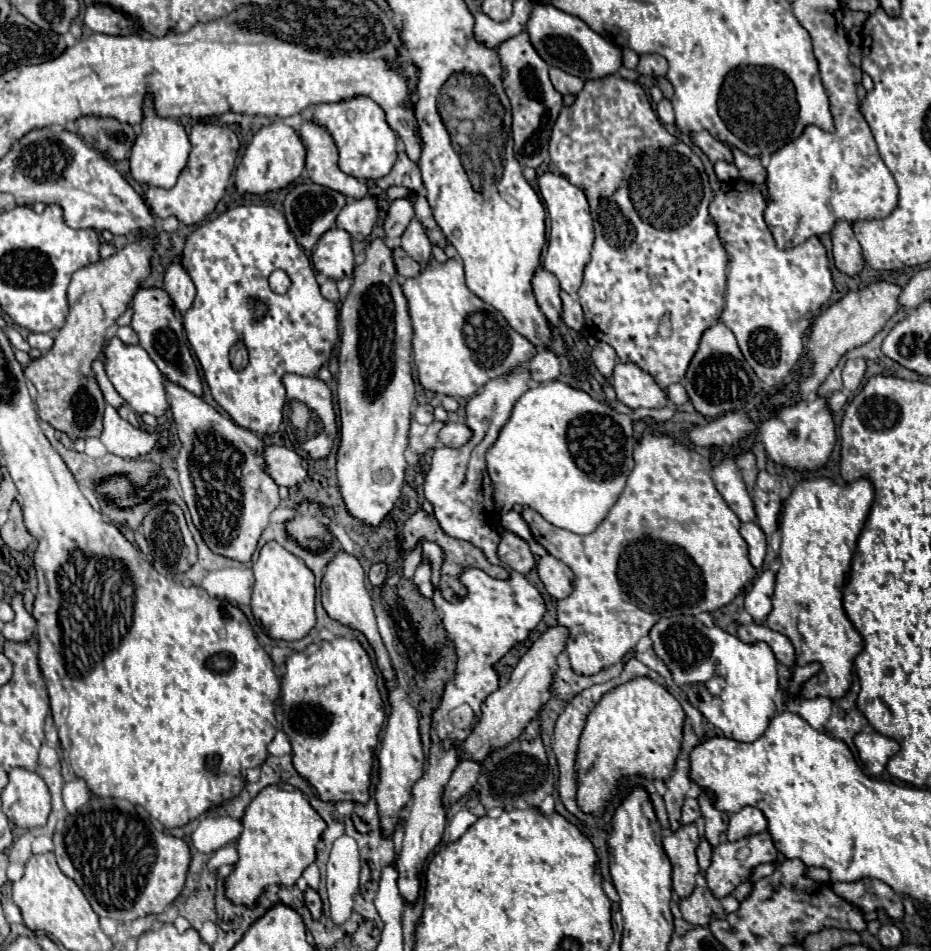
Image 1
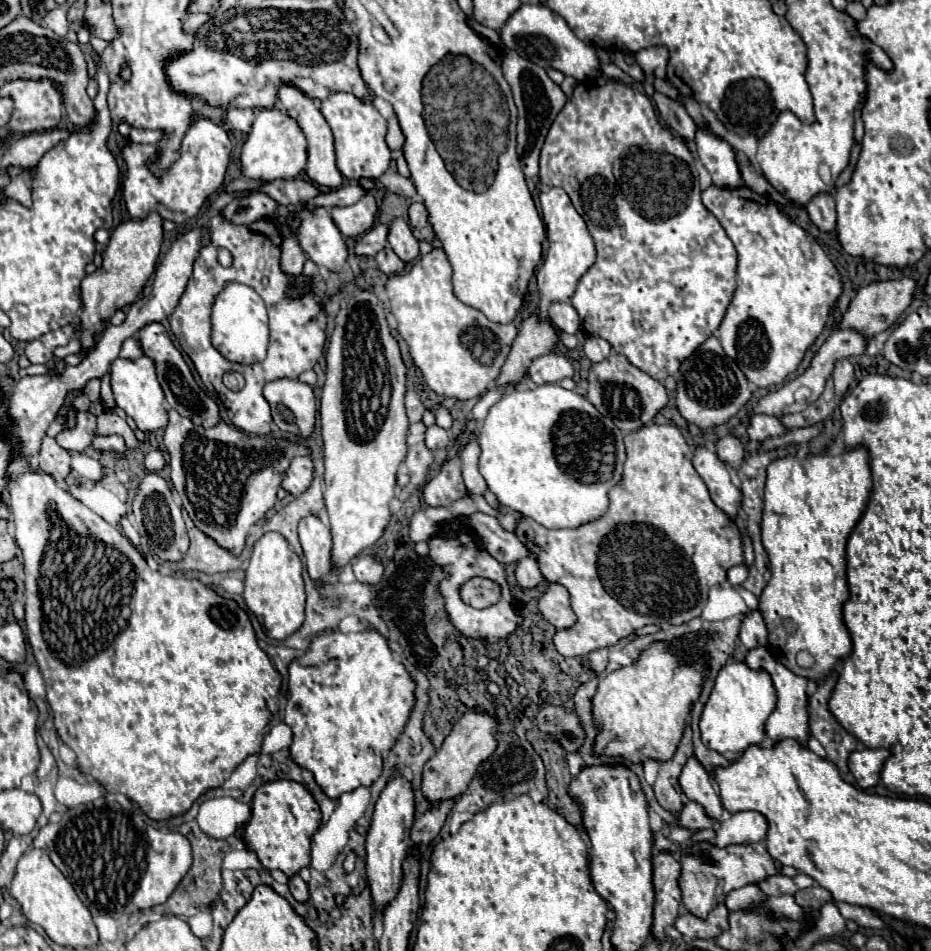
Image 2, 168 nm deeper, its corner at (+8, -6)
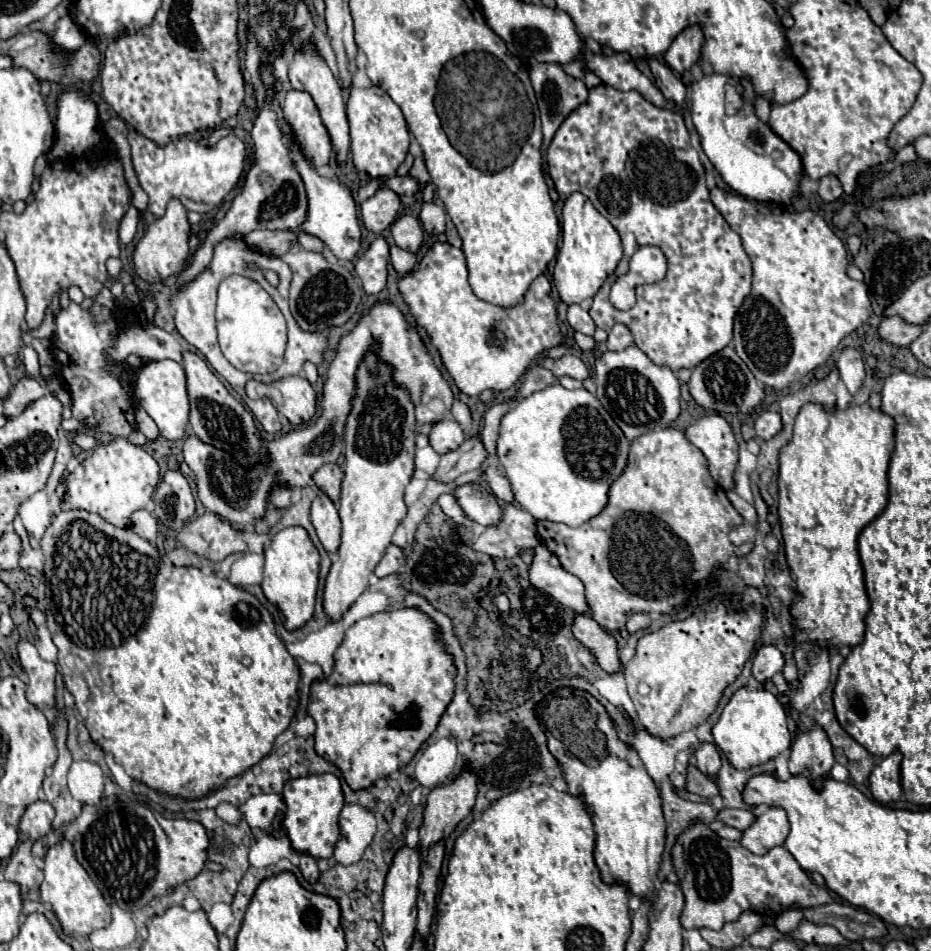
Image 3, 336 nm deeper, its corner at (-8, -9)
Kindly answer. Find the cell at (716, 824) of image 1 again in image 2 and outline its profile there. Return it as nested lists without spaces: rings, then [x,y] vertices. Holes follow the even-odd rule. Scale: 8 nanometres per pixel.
[[[690,758],[680,774],[680,786],[684,790],[684,794],[700,804],[706,814],[712,818],[712,820],[720,820],[722,816],[722,802],[714,790],[714,784],[708,776],[708,772],[702,768],[702,764],[696,760],[696,758]]]

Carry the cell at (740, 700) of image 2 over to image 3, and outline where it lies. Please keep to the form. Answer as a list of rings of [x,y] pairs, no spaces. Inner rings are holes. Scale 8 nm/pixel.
[[[742,687],[732,695],[730,703],[724,707],[718,723],[714,725],[712,735],[714,735],[714,743],[726,755],[728,763],[738,771],[768,763],[792,745],[788,717],[780,701],[764,689],[754,691],[750,687]]]

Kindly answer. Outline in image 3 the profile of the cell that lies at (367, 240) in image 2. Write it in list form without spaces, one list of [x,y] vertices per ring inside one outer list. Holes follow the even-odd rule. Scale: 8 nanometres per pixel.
[[[378,237],[370,249],[356,261],[354,269],[362,281],[362,289],[368,295],[378,295],[386,285],[386,263],[388,263],[388,243]]]

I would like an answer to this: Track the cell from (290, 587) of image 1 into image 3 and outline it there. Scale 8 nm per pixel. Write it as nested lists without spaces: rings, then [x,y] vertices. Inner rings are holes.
[[[286,527],[278,531],[270,541],[270,547],[264,551],[262,591],[270,603],[274,603],[284,613],[286,629],[304,627],[312,619],[318,589],[318,569],[320,553],[304,527]]]

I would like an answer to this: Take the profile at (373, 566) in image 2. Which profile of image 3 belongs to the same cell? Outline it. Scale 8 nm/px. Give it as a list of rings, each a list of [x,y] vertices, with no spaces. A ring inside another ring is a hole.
[[[390,545],[386,549],[386,555],[382,557],[382,561],[378,563],[378,567],[376,567],[374,573],[376,573],[376,577],[388,577],[392,573],[398,573],[402,565],[404,565],[404,553],[402,553],[402,549],[398,545]]]

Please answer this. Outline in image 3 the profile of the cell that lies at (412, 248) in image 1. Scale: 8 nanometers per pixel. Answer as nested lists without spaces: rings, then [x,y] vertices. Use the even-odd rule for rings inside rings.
[[[402,215],[394,221],[394,225],[390,227],[390,235],[394,239],[394,243],[406,251],[416,253],[424,241],[424,231],[422,225],[416,217],[412,215]]]

